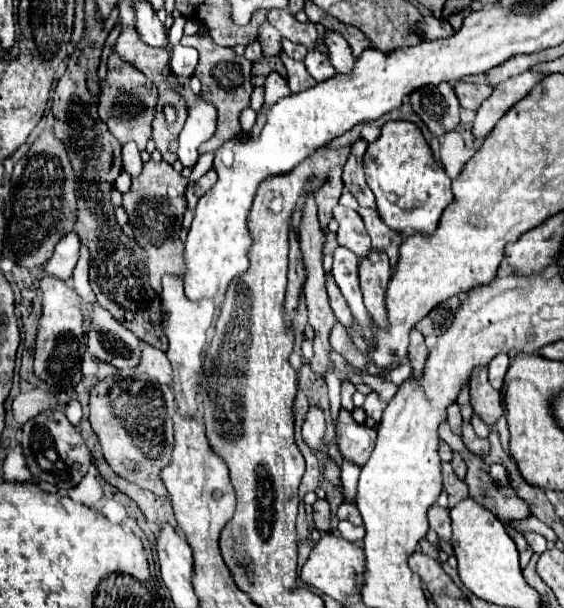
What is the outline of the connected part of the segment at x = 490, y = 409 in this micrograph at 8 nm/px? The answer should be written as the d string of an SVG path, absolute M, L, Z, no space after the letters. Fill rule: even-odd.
M478 366L472 372L472 378L470 378L470 404L474 408L474 414L478 414L478 418L482 418L482 422L486 422L488 426L494 426L496 420L504 414L502 396L488 382L488 368Z

